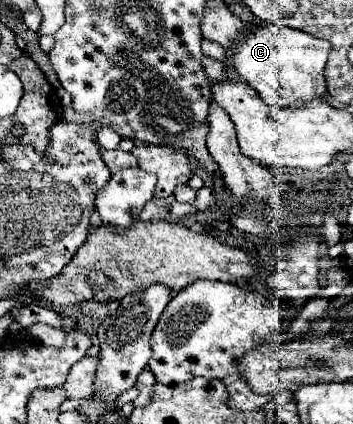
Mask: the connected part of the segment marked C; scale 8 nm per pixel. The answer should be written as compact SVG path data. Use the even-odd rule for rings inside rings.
M265 23L257 31L249 31L233 45L233 65L243 81L247 81L263 101L273 105L301 105L313 99L323 99L325 89L325 63L331 53L331 45L325 39L309 33Z

